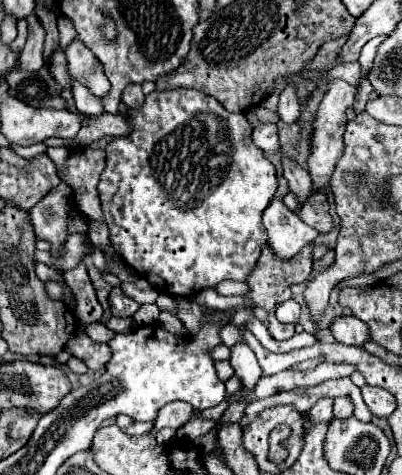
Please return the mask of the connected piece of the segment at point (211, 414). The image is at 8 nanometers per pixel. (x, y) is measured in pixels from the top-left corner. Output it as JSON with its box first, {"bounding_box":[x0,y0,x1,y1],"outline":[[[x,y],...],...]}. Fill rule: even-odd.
{"bounding_box":[197,390,231,420],"outline":[[[227,390],[227,396],[225,396],[225,400],[219,404],[219,406],[213,406],[213,408],[207,408],[207,410],[203,410],[203,412],[199,412],[199,416],[197,418],[203,418],[203,420],[219,420],[221,418],[221,414],[225,412],[225,408],[227,408],[227,398],[231,396],[231,390]]]}

